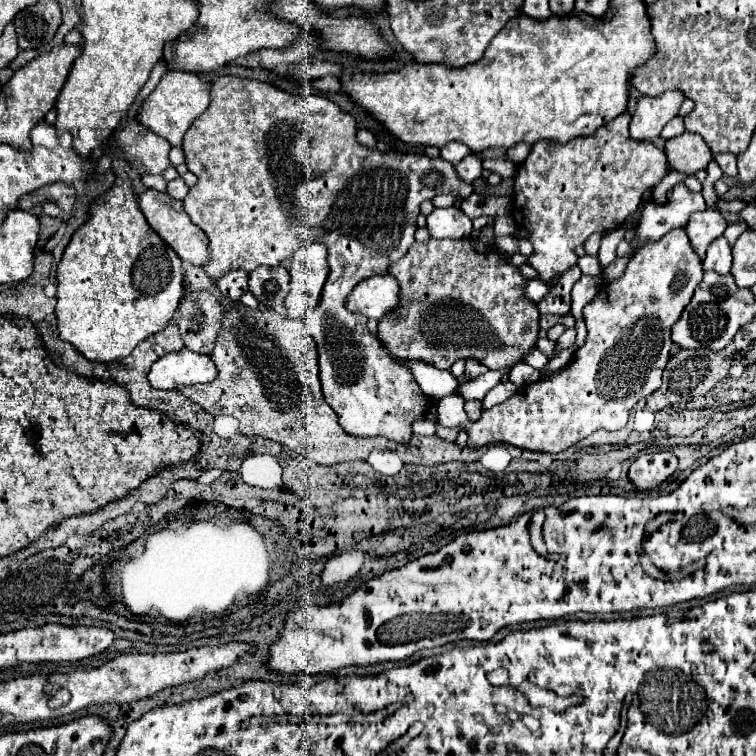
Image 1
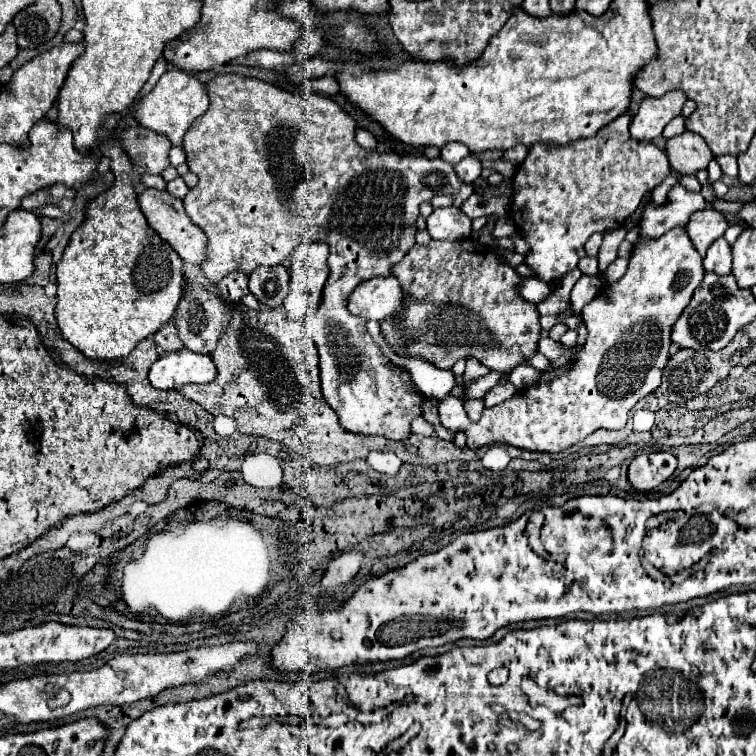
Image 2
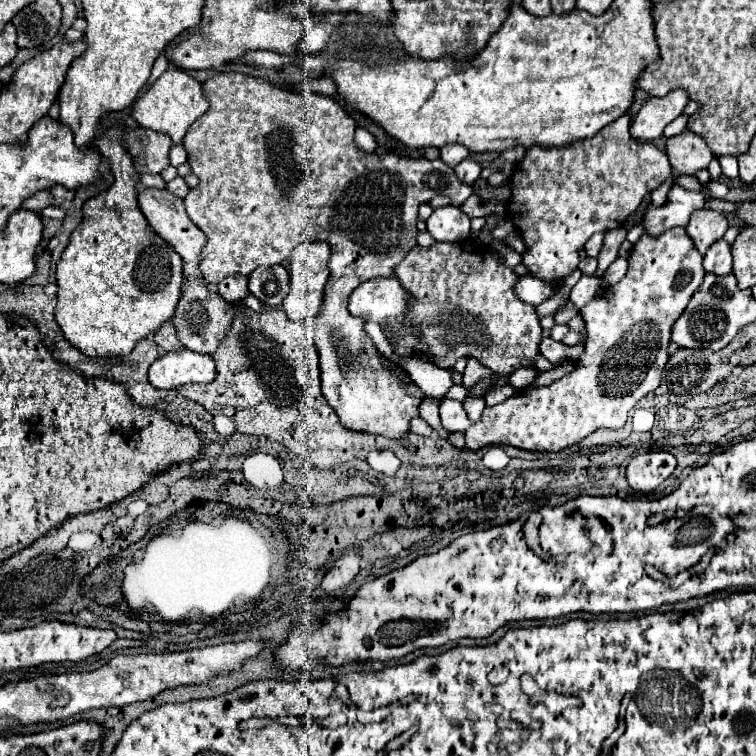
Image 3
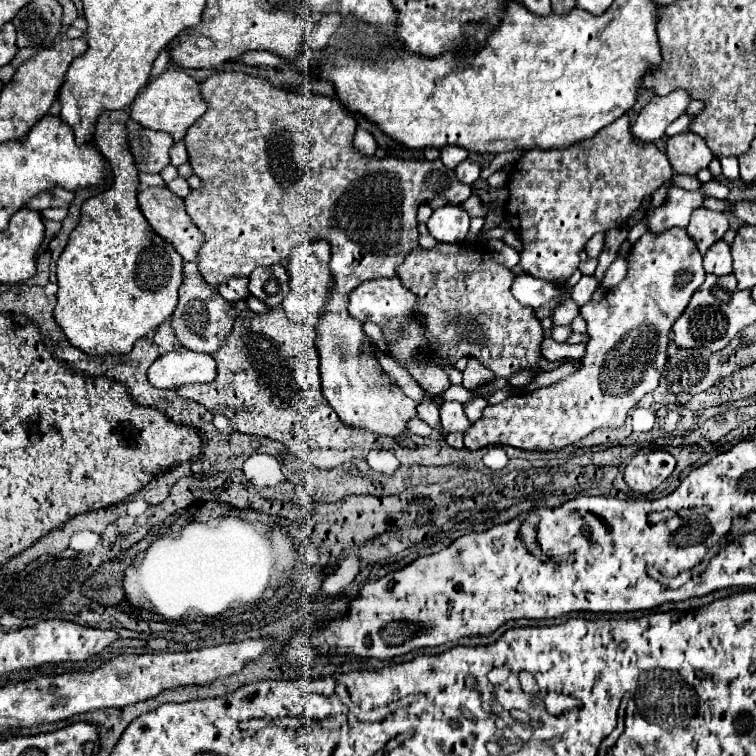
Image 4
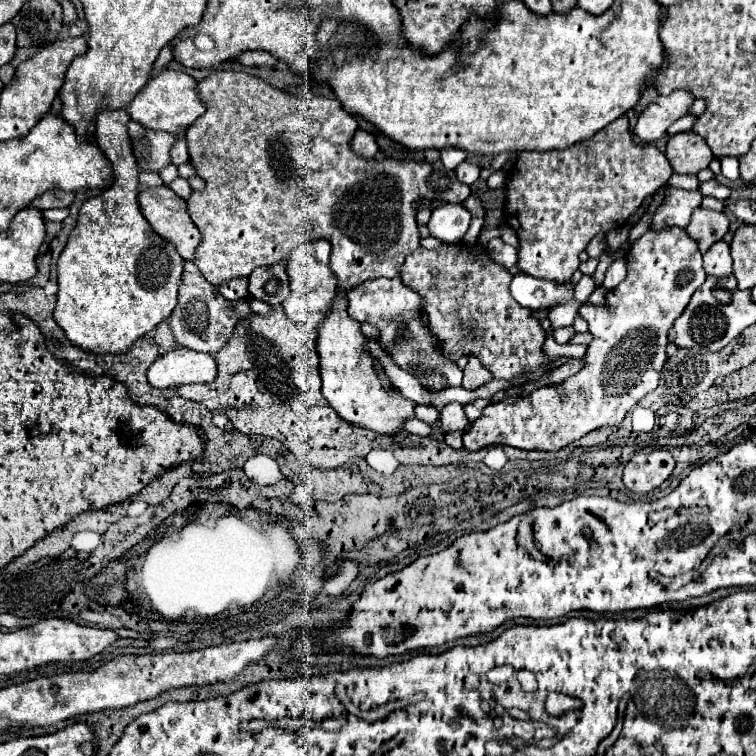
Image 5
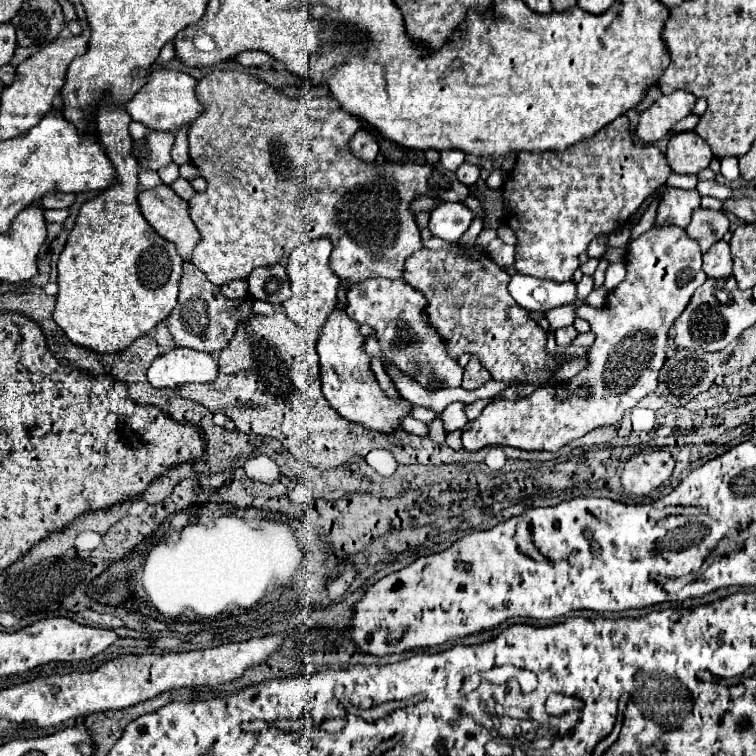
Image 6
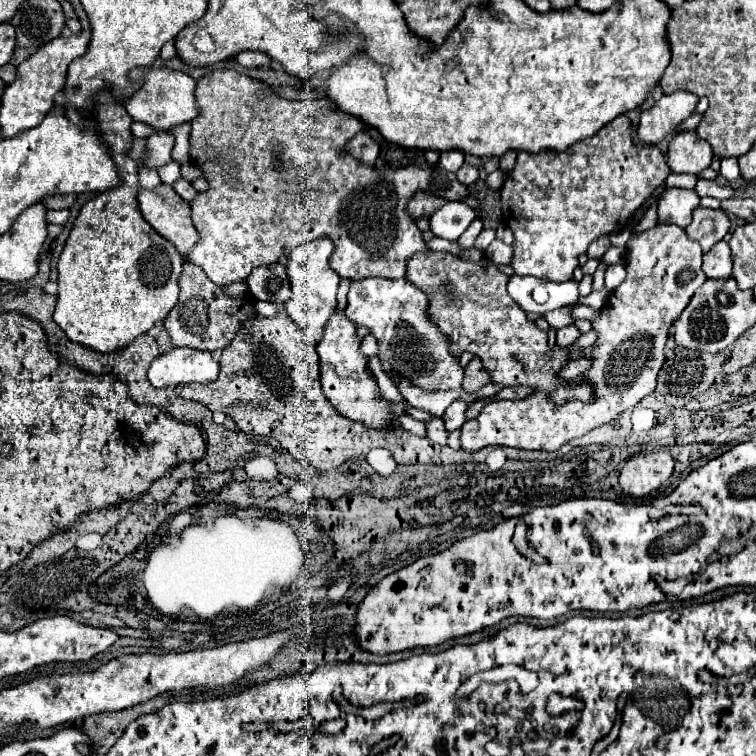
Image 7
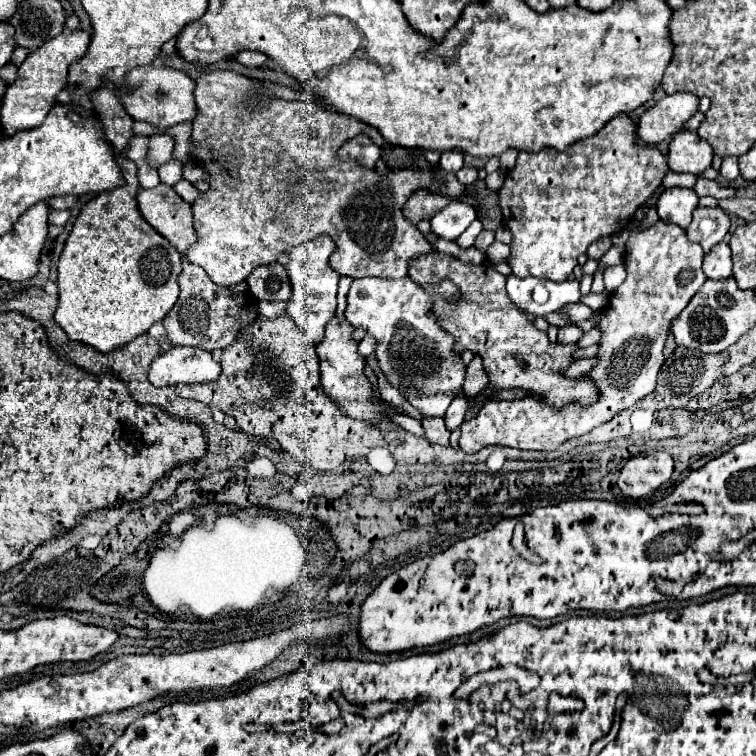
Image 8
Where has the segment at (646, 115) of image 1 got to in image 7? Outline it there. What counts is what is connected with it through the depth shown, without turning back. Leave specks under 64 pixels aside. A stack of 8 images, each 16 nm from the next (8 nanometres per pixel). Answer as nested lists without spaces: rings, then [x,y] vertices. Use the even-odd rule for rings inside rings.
[[[674,92],[662,96],[652,108],[640,114],[636,134],[646,144],[656,144],[674,132],[676,124],[694,114],[698,98],[690,92]]]

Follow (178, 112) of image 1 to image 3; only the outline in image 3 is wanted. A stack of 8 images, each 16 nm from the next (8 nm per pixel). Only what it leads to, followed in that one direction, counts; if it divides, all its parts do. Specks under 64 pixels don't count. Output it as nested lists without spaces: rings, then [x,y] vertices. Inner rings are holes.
[[[170,68],[170,70],[166,70],[158,78],[158,82],[146,94],[142,94],[134,102],[134,106],[132,106],[132,118],[138,124],[142,124],[144,128],[168,134],[174,144],[180,144],[182,138],[184,138],[184,134],[186,134],[186,130],[190,128],[190,124],[198,116],[202,116],[206,110],[208,110],[208,98],[204,96],[202,82],[198,82],[190,74],[186,74],[184,70]]]

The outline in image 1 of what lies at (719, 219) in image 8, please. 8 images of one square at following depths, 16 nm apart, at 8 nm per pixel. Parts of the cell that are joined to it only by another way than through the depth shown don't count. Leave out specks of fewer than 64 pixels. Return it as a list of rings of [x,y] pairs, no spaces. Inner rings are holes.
[[[704,210],[704,212],[696,212],[690,216],[688,224],[686,224],[686,234],[690,238],[692,248],[696,250],[696,254],[704,260],[706,248],[710,246],[712,240],[716,240],[718,236],[724,234],[726,230],[726,220],[724,216],[716,210]]]

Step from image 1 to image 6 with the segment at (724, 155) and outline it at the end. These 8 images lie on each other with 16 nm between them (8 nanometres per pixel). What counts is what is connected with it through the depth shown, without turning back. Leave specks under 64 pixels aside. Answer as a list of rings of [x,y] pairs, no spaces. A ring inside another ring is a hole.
[[[722,158],[722,176],[726,180],[736,180],[740,174],[738,174],[738,158]]]

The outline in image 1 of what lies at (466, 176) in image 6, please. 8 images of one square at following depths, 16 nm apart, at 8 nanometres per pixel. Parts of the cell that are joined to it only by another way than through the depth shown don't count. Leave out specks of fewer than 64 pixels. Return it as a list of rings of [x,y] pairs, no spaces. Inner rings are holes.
[[[470,152],[460,164],[456,164],[456,172],[460,174],[460,178],[468,184],[472,184],[480,174],[482,174],[482,158],[474,152]]]

